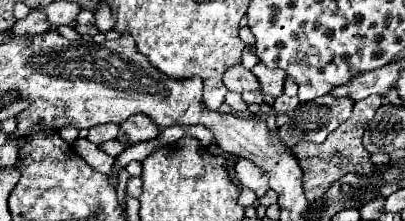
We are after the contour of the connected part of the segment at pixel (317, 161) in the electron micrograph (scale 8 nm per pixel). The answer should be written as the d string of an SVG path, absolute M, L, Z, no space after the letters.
M371 96L371 98L365 98L365 100L359 100L355 102L355 108L353 108L353 116L341 124L335 134L329 134L327 140L323 144L313 144L313 142L301 142L299 146L295 146L293 154L295 158L299 160L299 166L303 170L303 190L305 190L305 196L307 200L313 204L317 202L319 198L325 196L325 192L331 188L331 184L335 180L339 180L343 174L349 174L349 172L355 172L359 176L369 176L373 174L375 166L371 162L371 156L369 152L365 150L365 146L361 144L361 138L363 138L363 132L365 132L365 126L367 122L375 116L377 108L381 106L381 96Z

